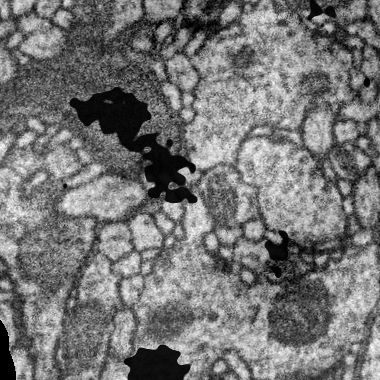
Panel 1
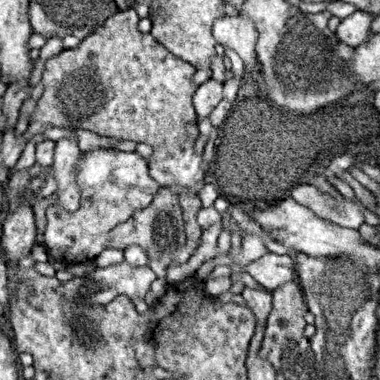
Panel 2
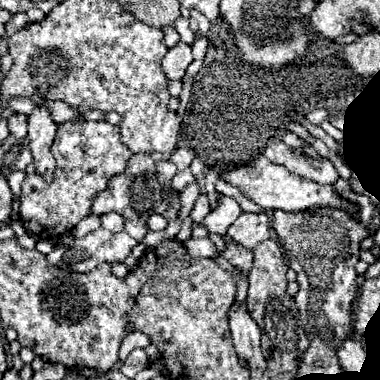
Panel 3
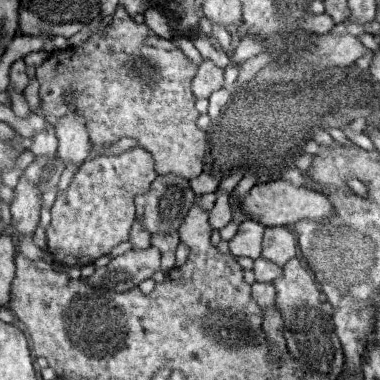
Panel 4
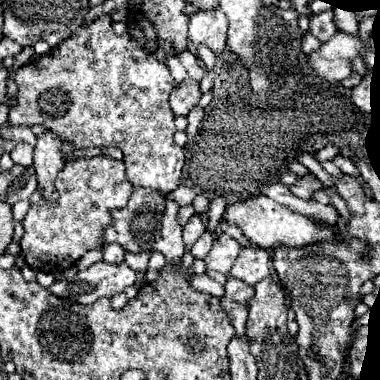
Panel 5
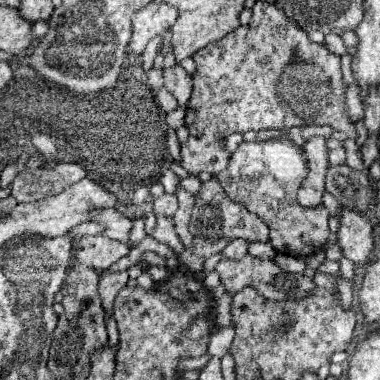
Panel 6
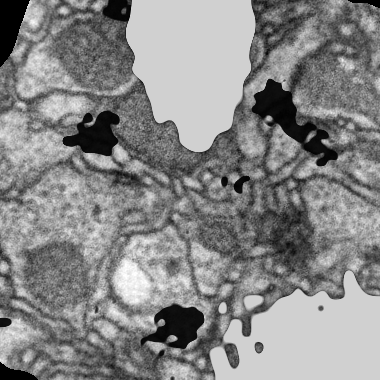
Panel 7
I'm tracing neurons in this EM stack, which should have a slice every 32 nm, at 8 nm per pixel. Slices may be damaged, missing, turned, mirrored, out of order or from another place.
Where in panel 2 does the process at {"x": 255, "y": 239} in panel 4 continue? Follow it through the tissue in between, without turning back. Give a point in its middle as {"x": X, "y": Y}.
{"x": 253, "y": 245}

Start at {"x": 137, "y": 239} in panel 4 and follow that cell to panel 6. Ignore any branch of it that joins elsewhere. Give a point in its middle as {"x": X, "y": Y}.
{"x": 237, "y": 250}

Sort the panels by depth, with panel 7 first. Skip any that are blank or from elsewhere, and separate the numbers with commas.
7, 6, 2, 3, 5, 1, 4

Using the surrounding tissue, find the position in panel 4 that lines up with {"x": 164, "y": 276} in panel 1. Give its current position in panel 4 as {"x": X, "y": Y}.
{"x": 231, "y": 284}

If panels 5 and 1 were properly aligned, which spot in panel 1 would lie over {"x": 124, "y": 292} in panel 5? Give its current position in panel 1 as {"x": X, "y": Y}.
{"x": 241, "y": 271}

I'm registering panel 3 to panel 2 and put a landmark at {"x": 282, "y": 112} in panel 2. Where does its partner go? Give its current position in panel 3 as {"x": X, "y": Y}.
{"x": 252, "y": 71}

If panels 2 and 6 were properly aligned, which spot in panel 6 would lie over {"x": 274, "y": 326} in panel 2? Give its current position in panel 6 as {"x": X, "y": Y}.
{"x": 93, "y": 306}

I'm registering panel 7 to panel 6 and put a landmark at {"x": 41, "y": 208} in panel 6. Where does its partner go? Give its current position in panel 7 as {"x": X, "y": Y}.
{"x": 264, "y": 73}

